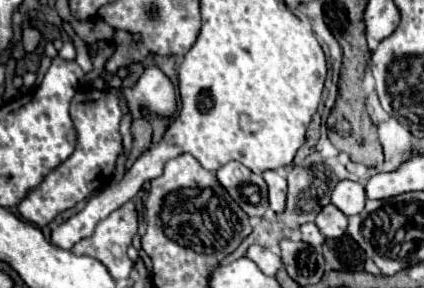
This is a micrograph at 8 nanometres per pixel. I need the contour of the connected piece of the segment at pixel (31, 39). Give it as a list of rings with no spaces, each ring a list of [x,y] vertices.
[[[25,27],[22,32],[22,44],[27,53],[33,52],[39,45],[41,35],[33,27]]]

